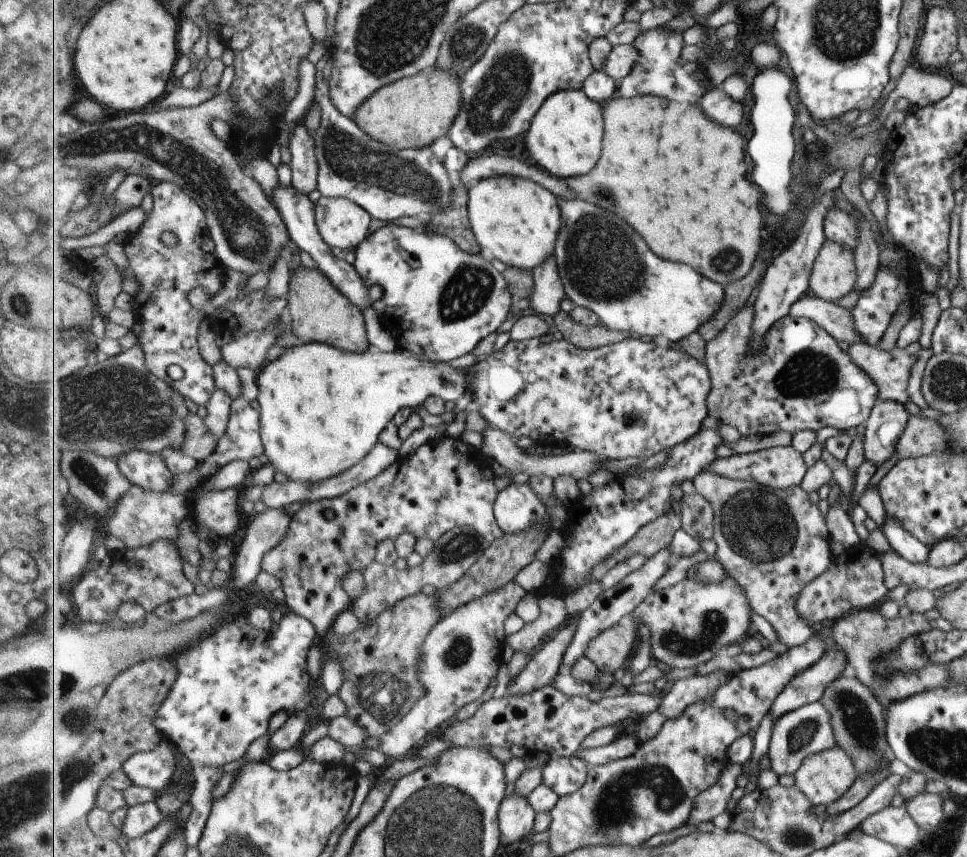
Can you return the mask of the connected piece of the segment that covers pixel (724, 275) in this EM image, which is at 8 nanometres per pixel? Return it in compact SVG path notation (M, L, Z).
M617 95L611 99L611 102L607 101L607 134L605 134L605 148L603 148L603 158L599 160L599 166L595 166L595 170L591 170L591 174L587 173L563 180L569 185L574 196L592 203L595 202L597 206L603 206L603 208L619 214L621 218L627 218L627 222L631 222L631 226L635 226L635 230L639 230L639 234L643 234L643 238L647 238L647 244L651 246L651 250L655 250L655 254L659 254L661 258L691 264L691 266L695 266L695 270L703 270L703 274L707 274L707 278L711 278L725 287L729 282L741 280L751 272L759 256L761 244L763 244L763 224L765 224L763 212L761 212L763 190L755 182L749 182L753 168L755 168L755 164L753 164L751 156L747 156L747 140L743 138L743 134L739 134L733 128L719 126L697 104L669 102L659 96L625 98Z

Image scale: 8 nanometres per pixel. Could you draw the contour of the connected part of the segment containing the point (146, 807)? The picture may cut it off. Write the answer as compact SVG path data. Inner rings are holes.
M157 801L135 805L129 808L121 830L128 839L136 839L151 832L163 819L164 814Z

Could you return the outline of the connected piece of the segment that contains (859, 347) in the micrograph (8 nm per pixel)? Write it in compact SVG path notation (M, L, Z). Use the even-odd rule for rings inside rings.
M859 341L851 343L846 353L851 362L875 383L878 388L876 402L889 399L903 405L910 400L905 387L910 376L909 367L915 360L914 354L895 347L885 351Z

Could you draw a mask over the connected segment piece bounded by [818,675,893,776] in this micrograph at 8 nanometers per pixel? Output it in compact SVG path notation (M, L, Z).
M839 675L824 686L818 701L829 711L835 742L852 760L857 776L868 773L877 763L882 768L882 760L893 758L884 733L884 714L878 700L857 677Z

